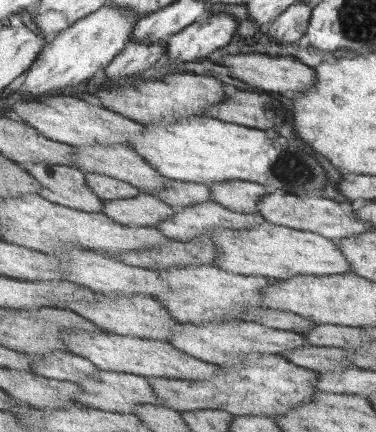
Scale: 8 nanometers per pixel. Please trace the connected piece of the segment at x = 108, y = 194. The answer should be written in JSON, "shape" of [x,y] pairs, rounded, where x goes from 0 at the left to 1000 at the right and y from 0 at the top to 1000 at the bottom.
{"shape":[[[231,400],[226,417],[231,417],[231,435],[277,465],[354,461],[375,449],[367,433],[295,407],[263,400]]]}

